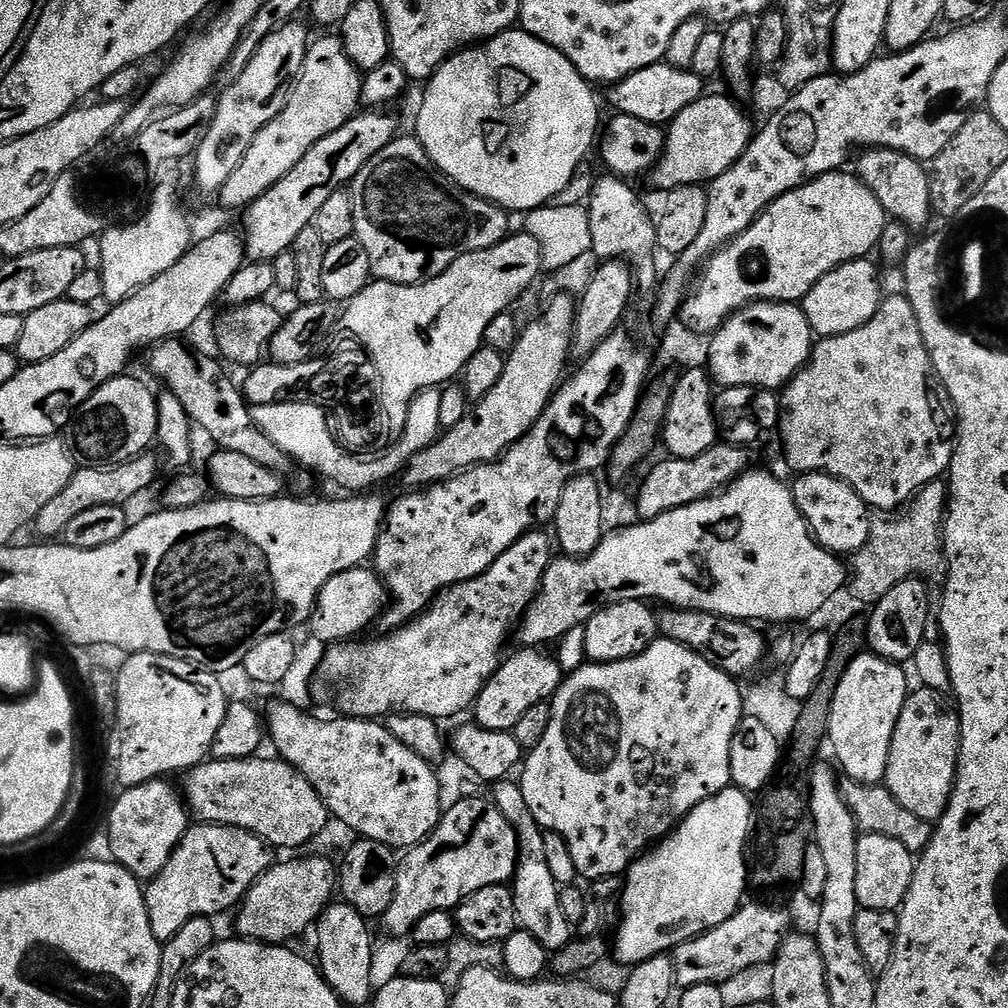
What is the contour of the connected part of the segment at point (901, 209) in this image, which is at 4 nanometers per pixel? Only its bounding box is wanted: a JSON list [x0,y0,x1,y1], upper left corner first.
[855,148,933,230]

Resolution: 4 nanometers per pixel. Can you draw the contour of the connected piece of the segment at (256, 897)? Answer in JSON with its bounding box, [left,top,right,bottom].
[236,854,338,945]

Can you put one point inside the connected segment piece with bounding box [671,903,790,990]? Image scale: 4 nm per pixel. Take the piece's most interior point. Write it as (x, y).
(749, 938)

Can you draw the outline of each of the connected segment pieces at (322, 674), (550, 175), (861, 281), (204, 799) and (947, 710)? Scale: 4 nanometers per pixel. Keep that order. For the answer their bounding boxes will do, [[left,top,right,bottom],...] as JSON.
[[312,530,554,722],[415,30,601,214],[802,258,880,337],[182,754,330,848],[883,686,960,822]]

